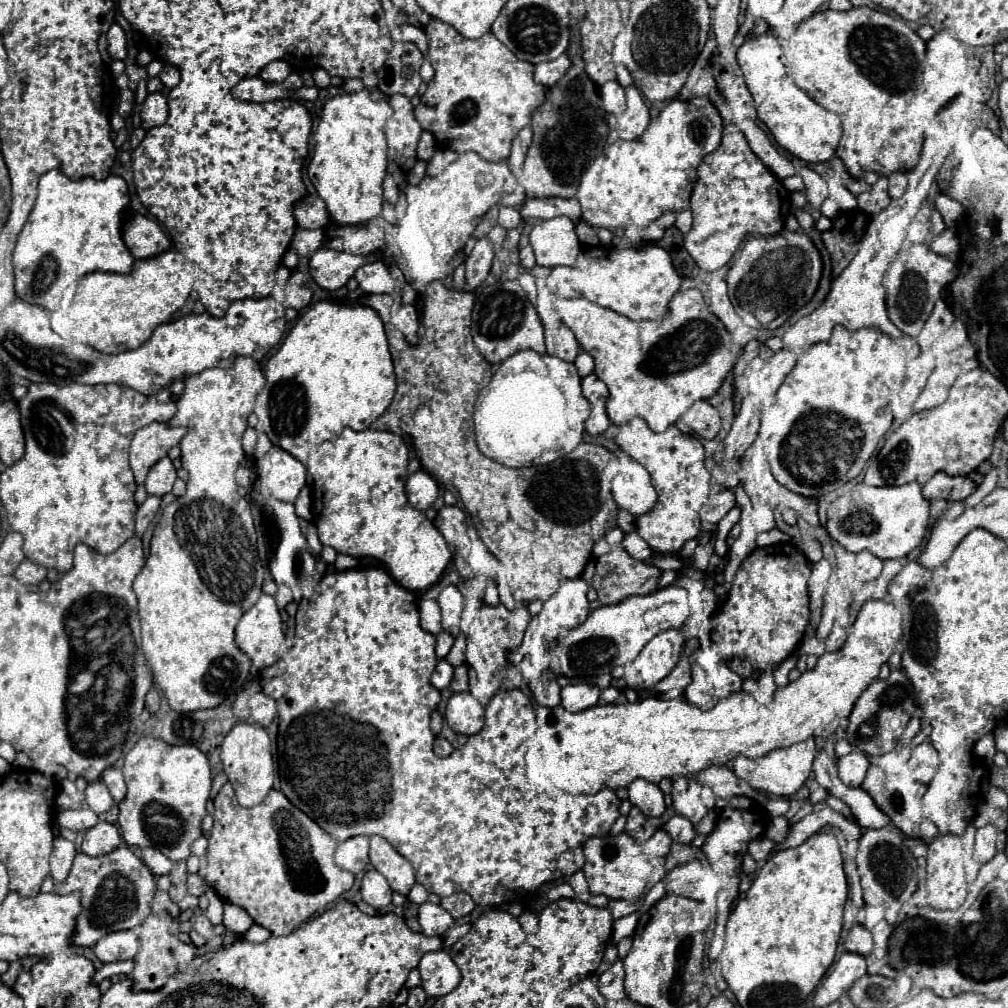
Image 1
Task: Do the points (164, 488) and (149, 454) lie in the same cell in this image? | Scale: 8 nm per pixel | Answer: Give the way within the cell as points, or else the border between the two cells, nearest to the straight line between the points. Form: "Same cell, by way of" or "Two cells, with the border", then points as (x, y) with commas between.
Two cells, with the border (143, 485), (145, 484), (146, 478), (148, 477), (148, 474), (150, 473), (152, 466), (154, 466), (154, 464), (157, 464), (158, 460), (167, 457)

